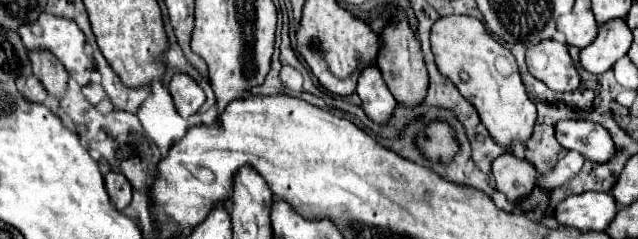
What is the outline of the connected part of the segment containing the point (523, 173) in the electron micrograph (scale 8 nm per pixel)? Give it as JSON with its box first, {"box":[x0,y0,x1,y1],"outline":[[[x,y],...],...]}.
{"box":[492,152,536,204],"outline":[[[506,152],[492,162],[494,188],[504,192],[510,204],[520,202],[530,196],[536,186],[536,170],[530,162],[518,160],[514,154]]]}

